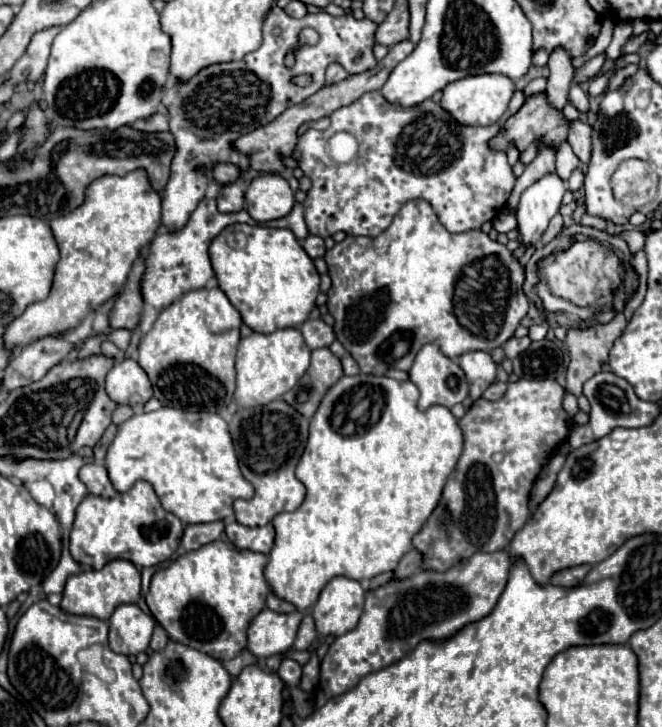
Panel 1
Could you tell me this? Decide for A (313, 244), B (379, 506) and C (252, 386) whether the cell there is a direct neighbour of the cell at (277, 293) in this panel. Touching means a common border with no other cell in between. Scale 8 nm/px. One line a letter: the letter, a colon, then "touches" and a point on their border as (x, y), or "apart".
A: touches (306, 251)
B: apart
C: touches (276, 330)

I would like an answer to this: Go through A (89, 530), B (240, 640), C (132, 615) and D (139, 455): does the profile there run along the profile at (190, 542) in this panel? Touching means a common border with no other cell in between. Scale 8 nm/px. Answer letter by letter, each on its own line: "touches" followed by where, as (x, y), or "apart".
A: touches (181, 536)
B: touches (202, 546)
C: apart
D: touches (205, 522)

